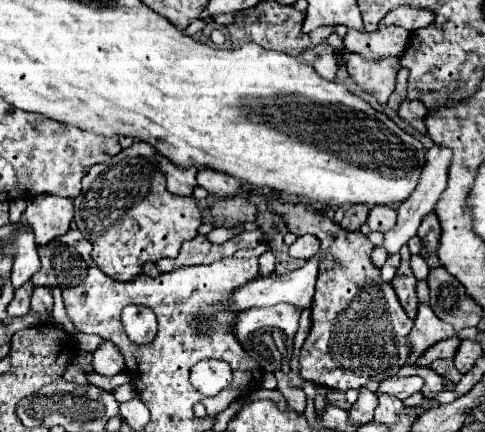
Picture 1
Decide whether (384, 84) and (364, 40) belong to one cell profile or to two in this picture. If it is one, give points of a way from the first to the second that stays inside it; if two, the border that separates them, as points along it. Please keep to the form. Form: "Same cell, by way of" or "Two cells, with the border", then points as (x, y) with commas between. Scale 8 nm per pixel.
Two cells, with the border (348, 52), (360, 53), (363, 57), (372, 60), (379, 60), (388, 56), (398, 56)

